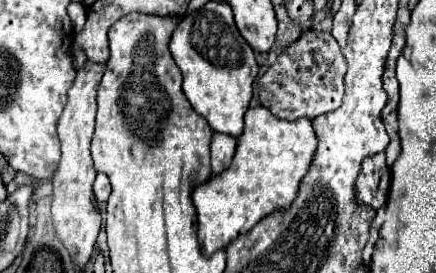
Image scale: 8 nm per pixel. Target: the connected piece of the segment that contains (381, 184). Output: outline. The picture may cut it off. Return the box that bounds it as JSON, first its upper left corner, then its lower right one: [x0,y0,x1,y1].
[356,153,390,209]

